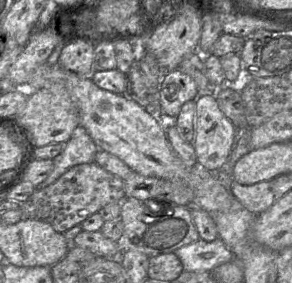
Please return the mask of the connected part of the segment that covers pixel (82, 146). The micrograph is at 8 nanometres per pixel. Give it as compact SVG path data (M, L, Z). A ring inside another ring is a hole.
M81 125L77 126L67 142L63 151L53 158L53 169L48 177L36 188L44 188L54 183L69 168L95 162L98 151L97 145Z

